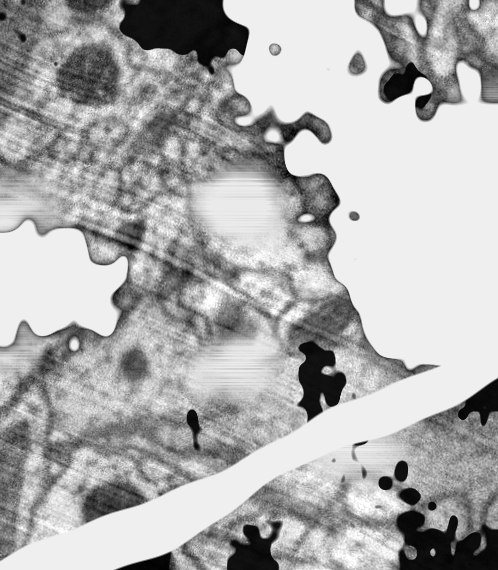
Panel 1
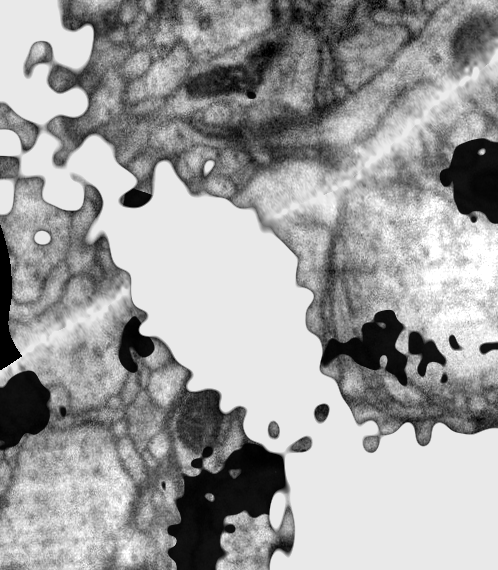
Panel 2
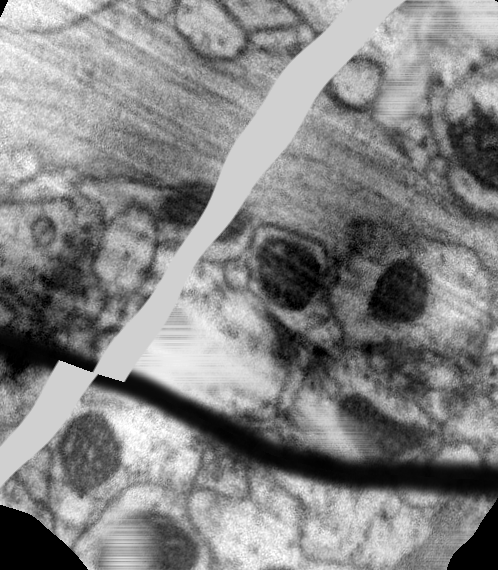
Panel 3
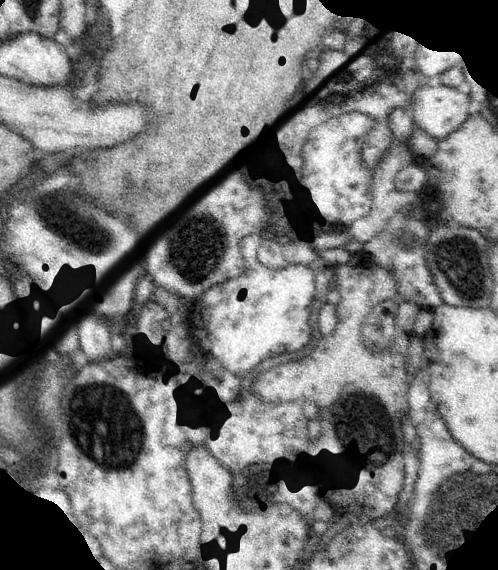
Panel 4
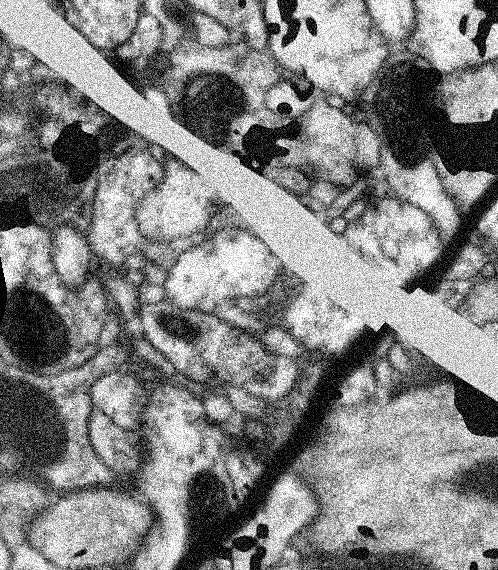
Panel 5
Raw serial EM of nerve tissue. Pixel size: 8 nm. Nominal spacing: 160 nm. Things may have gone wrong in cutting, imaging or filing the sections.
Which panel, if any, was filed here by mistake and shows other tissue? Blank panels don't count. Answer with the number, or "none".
2

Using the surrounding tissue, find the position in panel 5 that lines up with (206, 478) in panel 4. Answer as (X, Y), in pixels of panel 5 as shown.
(58, 220)

